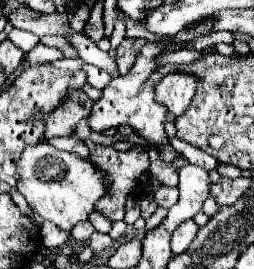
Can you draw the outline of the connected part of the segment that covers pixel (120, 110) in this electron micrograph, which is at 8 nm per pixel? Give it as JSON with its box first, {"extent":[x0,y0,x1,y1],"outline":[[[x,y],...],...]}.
{"extent":[87,43,177,165],"outline":[[[145,43],[141,53],[137,55],[137,61],[135,65],[131,67],[131,71],[127,75],[119,75],[117,79],[113,79],[105,89],[103,89],[103,97],[99,101],[95,101],[93,109],[91,109],[91,115],[87,117],[89,119],[89,127],[93,131],[105,131],[109,129],[111,125],[113,127],[119,127],[119,125],[131,125],[141,137],[145,137],[147,141],[153,141],[155,145],[159,145],[159,153],[161,153],[161,159],[171,165],[173,157],[177,155],[175,149],[171,147],[169,139],[167,139],[167,133],[163,129],[163,121],[165,121],[165,109],[163,105],[159,105],[155,101],[155,85],[149,81],[151,73],[161,67],[157,63],[157,59],[169,51],[175,51],[171,45],[159,45],[159,43]]]}

